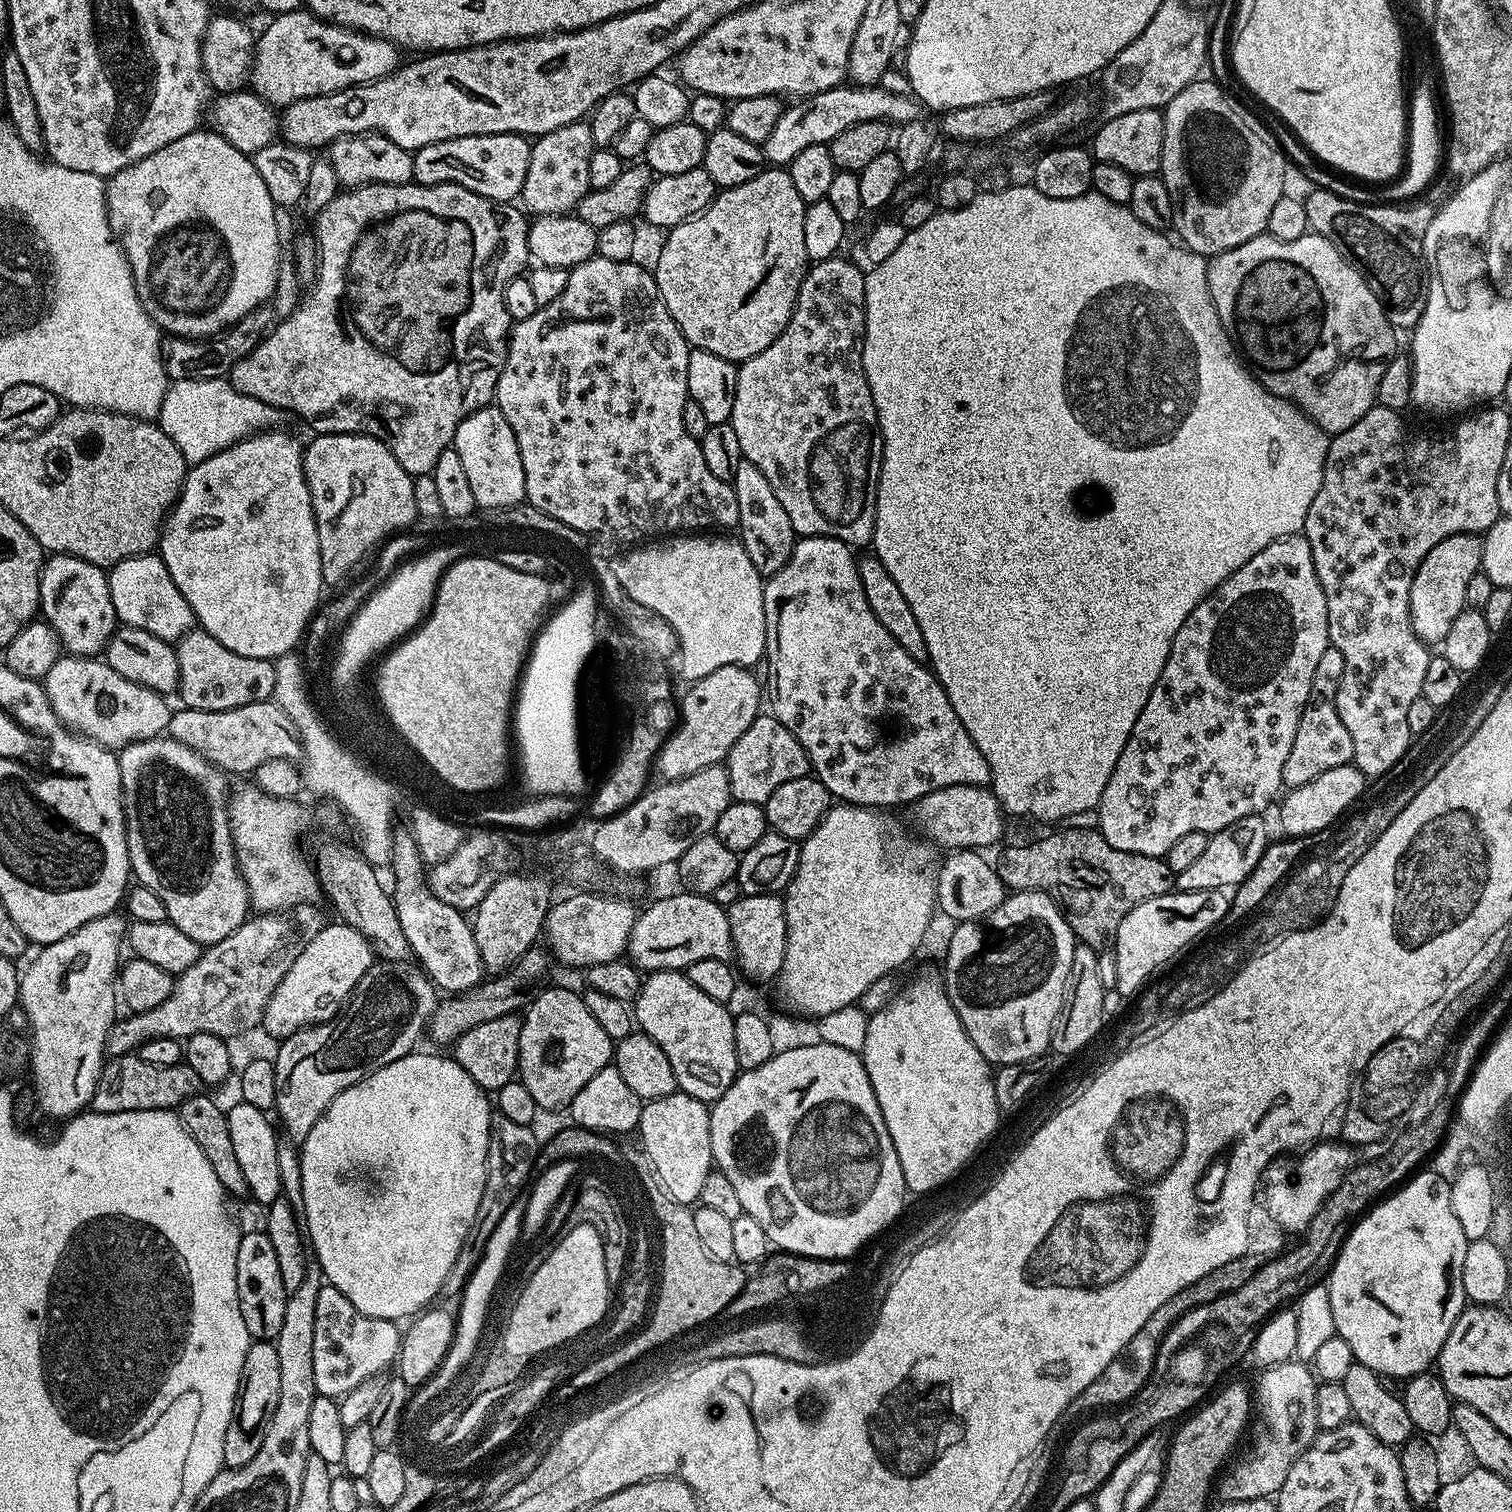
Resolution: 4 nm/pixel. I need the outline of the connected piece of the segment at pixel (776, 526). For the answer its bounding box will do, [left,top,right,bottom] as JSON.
[730,460,798,578]

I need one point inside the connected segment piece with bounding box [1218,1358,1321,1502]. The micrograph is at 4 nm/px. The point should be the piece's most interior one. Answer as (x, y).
(1285, 1395)

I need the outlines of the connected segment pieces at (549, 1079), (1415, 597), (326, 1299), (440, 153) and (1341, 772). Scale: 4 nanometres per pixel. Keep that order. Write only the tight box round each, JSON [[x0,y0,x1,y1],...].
[[518,988,614,1109],[1410,532,1483,646],[314,1283,402,1398],[412,132,532,202],[1279,764,1366,838]]

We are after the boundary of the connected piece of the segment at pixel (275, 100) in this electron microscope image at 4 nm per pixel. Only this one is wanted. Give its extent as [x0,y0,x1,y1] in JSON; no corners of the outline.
[250,10,402,106]

